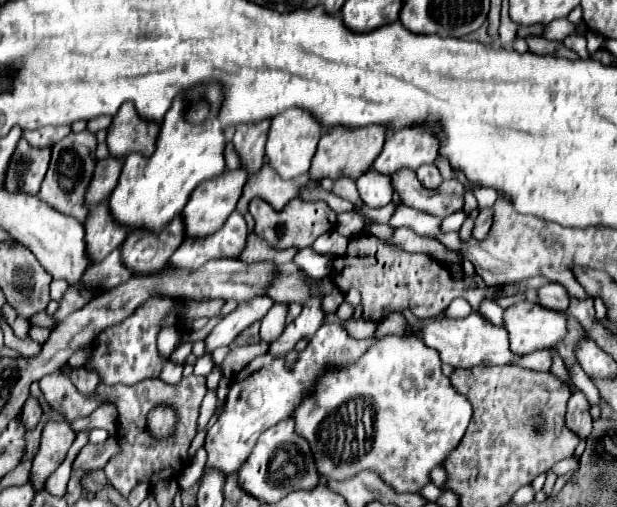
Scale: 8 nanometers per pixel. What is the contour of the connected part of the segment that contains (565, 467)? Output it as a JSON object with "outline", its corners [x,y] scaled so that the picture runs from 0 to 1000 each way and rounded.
{"outline":[[[929,897],[929,901],[922,901],[922,905],[906,909],[906,913],[896,921],[896,929],[900,929],[903,937],[916,937],[916,933],[929,933],[935,917],[938,917],[938,905]]]}

